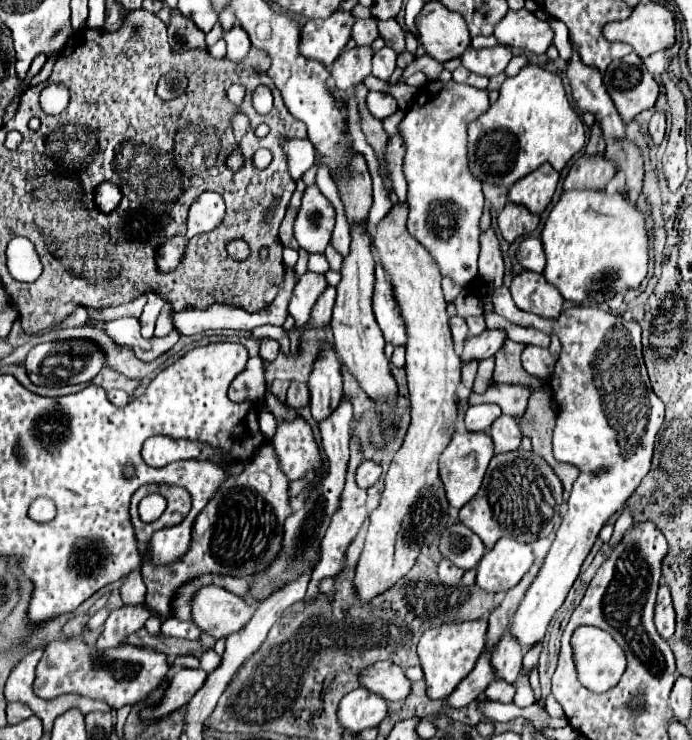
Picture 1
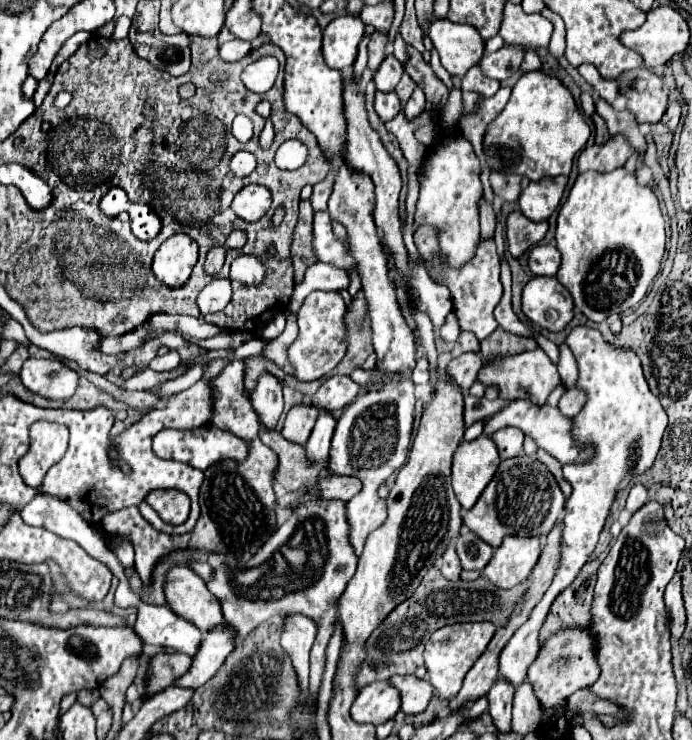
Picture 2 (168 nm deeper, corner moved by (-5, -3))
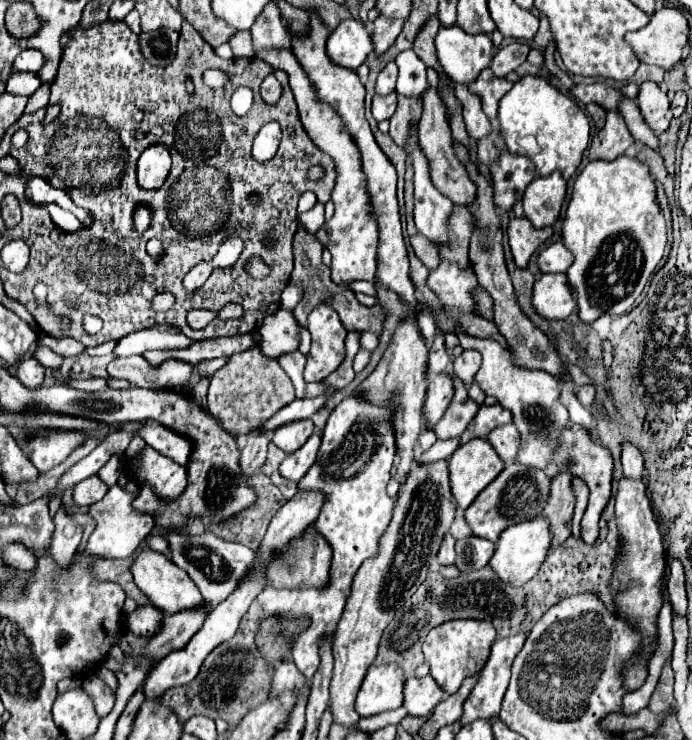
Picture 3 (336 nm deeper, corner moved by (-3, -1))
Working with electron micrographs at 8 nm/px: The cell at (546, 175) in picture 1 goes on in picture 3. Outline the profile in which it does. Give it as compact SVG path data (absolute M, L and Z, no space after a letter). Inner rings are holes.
M552 172L552 176L546 178L536 178L524 192L524 216L536 228L552 226L562 210L564 198L566 180L560 176L560 172Z

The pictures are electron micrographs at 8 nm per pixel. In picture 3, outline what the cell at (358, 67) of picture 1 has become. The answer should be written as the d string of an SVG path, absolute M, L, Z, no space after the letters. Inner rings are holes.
M378 16L372 22L372 44L374 44L376 56L384 54L394 44L402 26L404 26L404 20L392 20L392 18L384 18L384 16Z

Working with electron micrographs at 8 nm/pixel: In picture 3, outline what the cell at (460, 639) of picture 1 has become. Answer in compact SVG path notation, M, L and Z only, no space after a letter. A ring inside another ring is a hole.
M450 620L430 630L430 634L422 644L422 650L426 664L430 666L430 674L434 676L438 686L444 688L446 694L454 694L464 678L484 668L490 656L490 646L494 642L494 636L496 630L486 620Z

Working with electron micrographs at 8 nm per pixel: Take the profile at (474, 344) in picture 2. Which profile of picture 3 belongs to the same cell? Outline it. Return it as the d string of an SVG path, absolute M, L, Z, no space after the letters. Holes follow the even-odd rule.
M464 350L460 356L454 358L454 374L464 384L472 382L478 368L480 368L480 352L478 350Z

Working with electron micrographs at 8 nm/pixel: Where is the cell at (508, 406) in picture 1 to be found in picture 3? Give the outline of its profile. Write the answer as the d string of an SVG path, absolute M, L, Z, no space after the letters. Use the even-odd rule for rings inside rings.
M454 378L454 382L456 382L456 394L452 398L452 404L448 406L442 420L434 426L434 432L438 438L460 436L464 432L464 428L468 428L468 424L472 422L476 412L480 410L480 404L476 404L468 396L468 390L464 388L462 380Z

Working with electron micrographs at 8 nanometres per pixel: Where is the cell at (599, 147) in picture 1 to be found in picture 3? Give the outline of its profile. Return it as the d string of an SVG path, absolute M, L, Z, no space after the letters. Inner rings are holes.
M588 104L586 110L588 110L588 114L590 114L592 120L594 120L594 128L596 128L596 130L602 130L602 126L604 126L604 122L606 122L606 112L604 112L604 108L600 108L598 104Z

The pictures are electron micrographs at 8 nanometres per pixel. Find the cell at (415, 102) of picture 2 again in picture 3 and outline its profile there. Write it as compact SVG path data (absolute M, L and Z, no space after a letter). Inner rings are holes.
M408 122L408 158L414 166L414 222L428 240L444 240L444 220L452 210L452 200L436 190L430 178L430 162L418 142L418 122Z

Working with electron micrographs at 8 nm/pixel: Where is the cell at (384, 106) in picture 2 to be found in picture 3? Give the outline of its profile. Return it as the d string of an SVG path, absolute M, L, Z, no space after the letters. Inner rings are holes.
M392 92L388 96L378 96L376 94L372 98L372 116L376 118L376 122L392 118L394 112L396 112L396 92Z

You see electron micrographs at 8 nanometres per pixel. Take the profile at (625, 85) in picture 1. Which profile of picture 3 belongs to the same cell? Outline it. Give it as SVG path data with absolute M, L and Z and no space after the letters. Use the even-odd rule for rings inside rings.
M642 82L638 88L638 108L654 132L664 132L672 120L670 100L656 82Z

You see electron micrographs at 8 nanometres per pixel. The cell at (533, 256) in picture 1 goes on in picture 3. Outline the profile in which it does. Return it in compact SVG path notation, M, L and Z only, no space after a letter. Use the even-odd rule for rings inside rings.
M558 240L550 246L546 246L540 254L538 254L538 268L540 272L566 272L566 268L572 264L572 254L570 250Z

